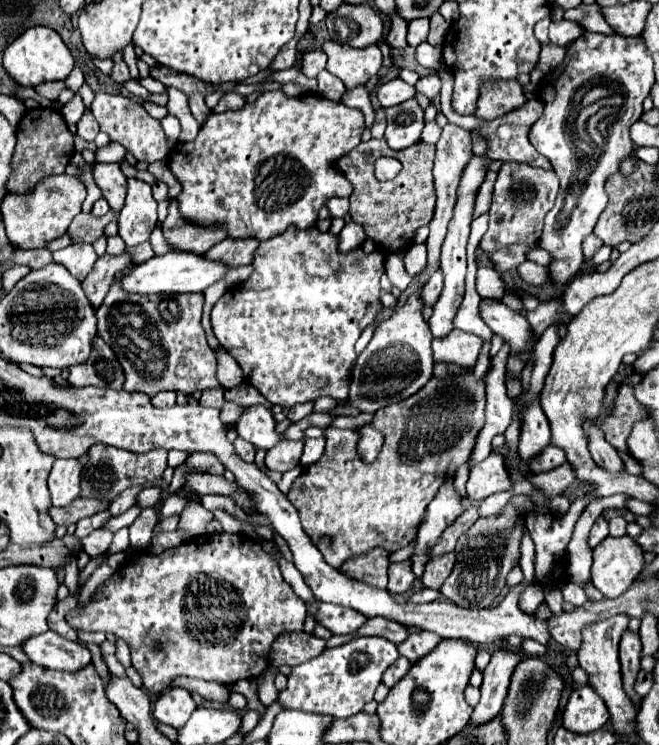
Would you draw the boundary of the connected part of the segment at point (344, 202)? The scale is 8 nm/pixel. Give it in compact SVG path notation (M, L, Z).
M333 198L331 202L327 202L327 208L329 208L331 216L343 218L349 212L349 198Z

